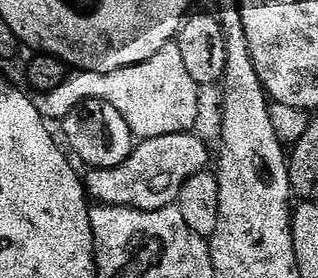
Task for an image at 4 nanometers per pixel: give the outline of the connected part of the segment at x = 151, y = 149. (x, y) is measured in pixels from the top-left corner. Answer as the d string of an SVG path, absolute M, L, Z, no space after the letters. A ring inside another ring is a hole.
M193 132L143 138L130 157L112 168L87 169L84 174L86 193L104 206L131 206L133 210L159 210L177 203L180 188L192 176L203 173L210 162L208 143Z

